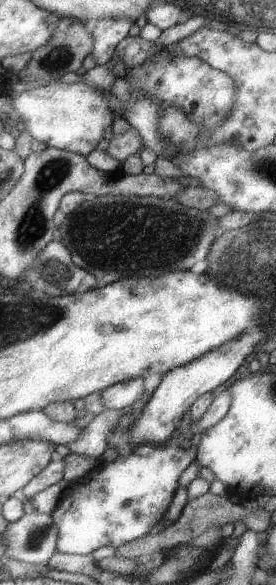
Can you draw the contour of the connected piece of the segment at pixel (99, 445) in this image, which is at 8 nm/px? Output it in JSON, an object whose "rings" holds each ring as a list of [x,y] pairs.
{"rings":[[[132,407],[107,409],[96,415],[89,424],[81,430],[81,434],[66,446],[73,454],[98,460],[108,448],[108,437],[115,429],[117,422],[125,415],[131,414]]]}

